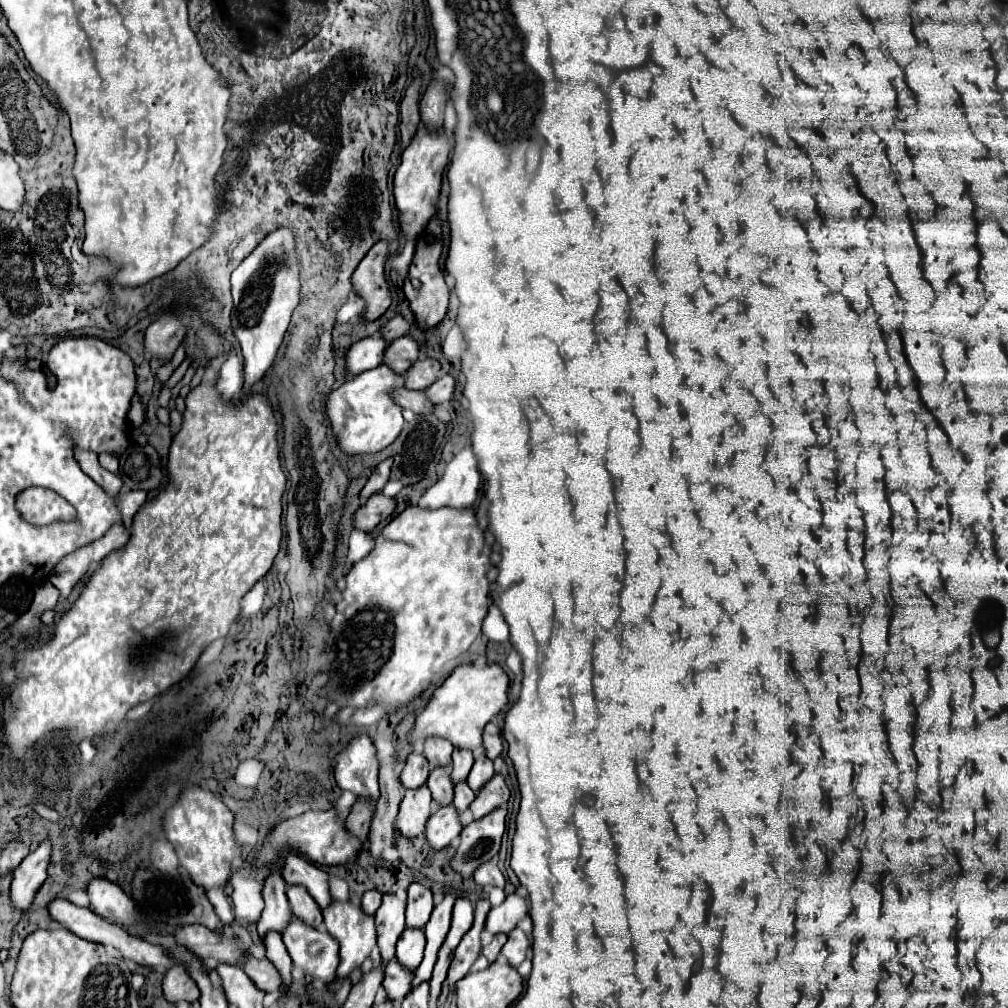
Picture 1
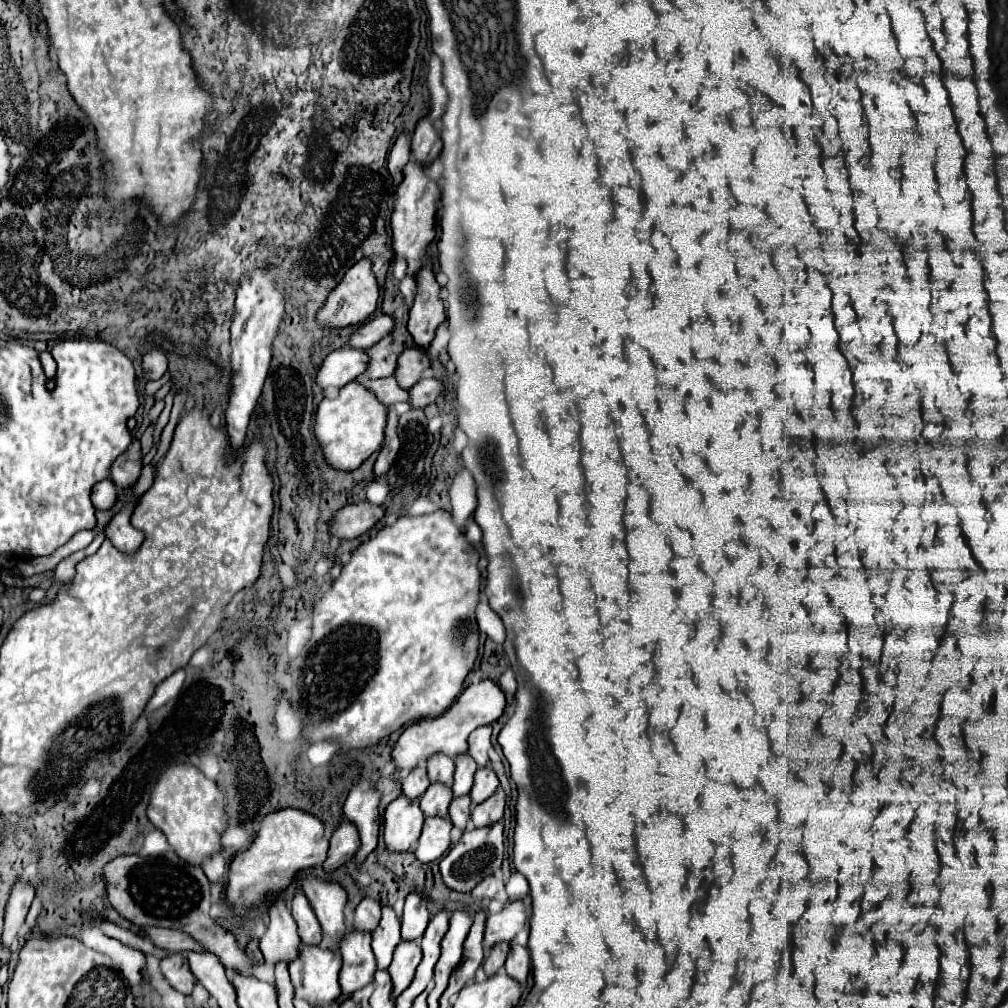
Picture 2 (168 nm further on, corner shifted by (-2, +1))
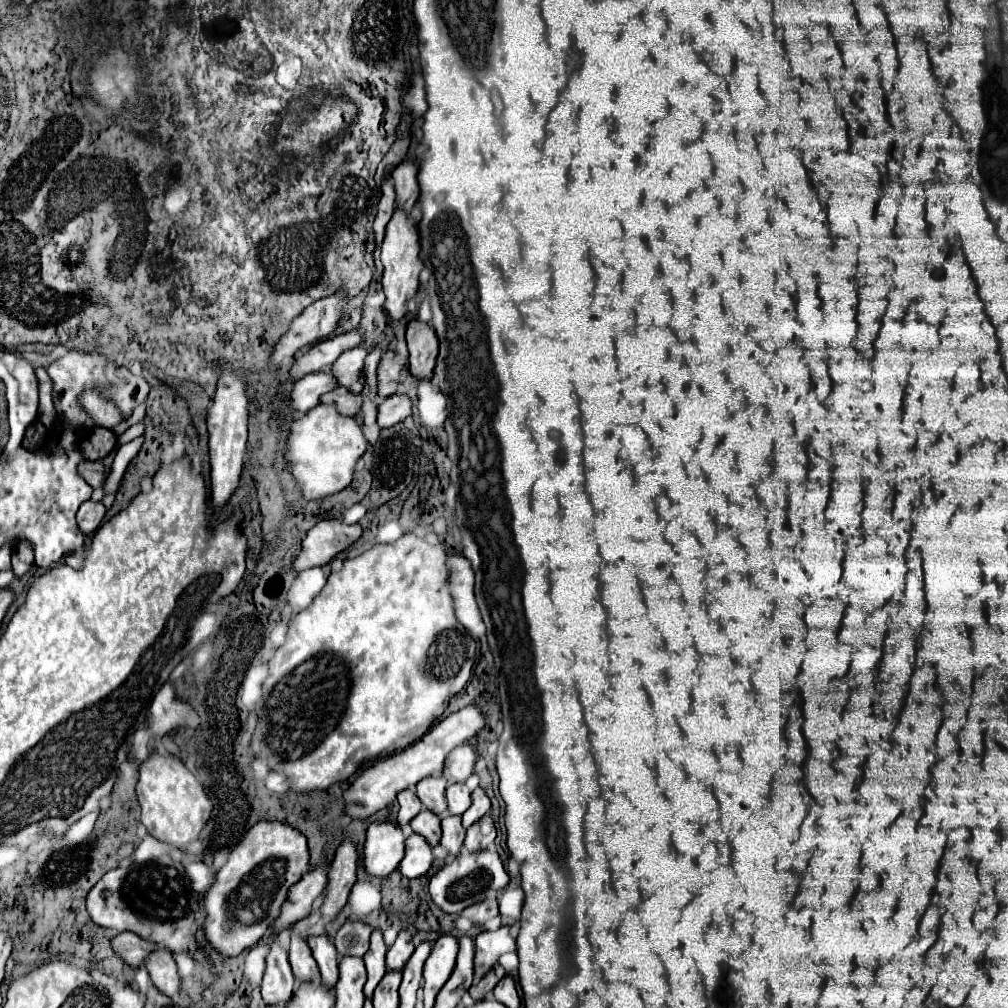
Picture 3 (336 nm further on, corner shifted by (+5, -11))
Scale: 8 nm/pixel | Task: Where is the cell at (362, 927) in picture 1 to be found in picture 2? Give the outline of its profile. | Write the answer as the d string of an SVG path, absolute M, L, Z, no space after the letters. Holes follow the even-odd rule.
M359 929L347 931L347 935L339 941L339 951L343 955L339 983L343 993L351 995L365 987L377 969L377 961L371 949L371 933L361 933Z

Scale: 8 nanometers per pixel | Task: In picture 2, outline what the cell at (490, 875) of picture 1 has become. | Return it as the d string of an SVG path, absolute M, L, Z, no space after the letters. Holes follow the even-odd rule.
M493 875L485 877L485 881L481 881L473 891L471 895L475 899L499 899L503 903L507 903L507 891L505 891L505 883Z

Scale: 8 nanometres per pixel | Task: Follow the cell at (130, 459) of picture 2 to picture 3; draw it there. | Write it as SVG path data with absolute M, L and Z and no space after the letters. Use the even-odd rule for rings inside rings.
M82 461L82 465L78 465L78 473L84 477L86 483L92 485L92 489L100 489L108 475L102 467L102 461Z

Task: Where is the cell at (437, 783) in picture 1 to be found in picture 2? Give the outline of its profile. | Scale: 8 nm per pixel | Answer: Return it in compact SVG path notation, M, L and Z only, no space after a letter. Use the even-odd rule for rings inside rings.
M431 783L421 797L421 809L427 817L435 817L435 815L445 817L451 799L453 799L453 791L447 785Z

